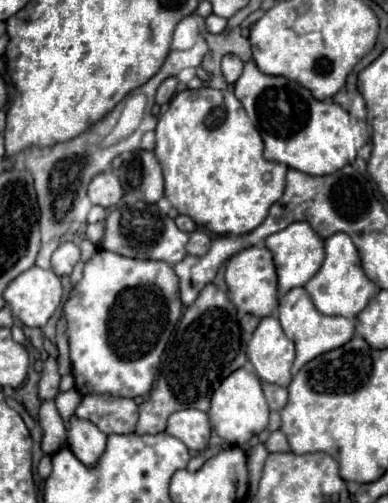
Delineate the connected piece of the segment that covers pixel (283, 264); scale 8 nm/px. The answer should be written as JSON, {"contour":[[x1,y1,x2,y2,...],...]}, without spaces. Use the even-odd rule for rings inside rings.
{"contour":[[294,222,288,228,270,234,266,238,266,248,274,256,276,264,276,274,278,274,278,296,284,296,288,290,296,286,304,286,316,270,320,270,324,262,324,242,322,238,308,226,308,222]]}

